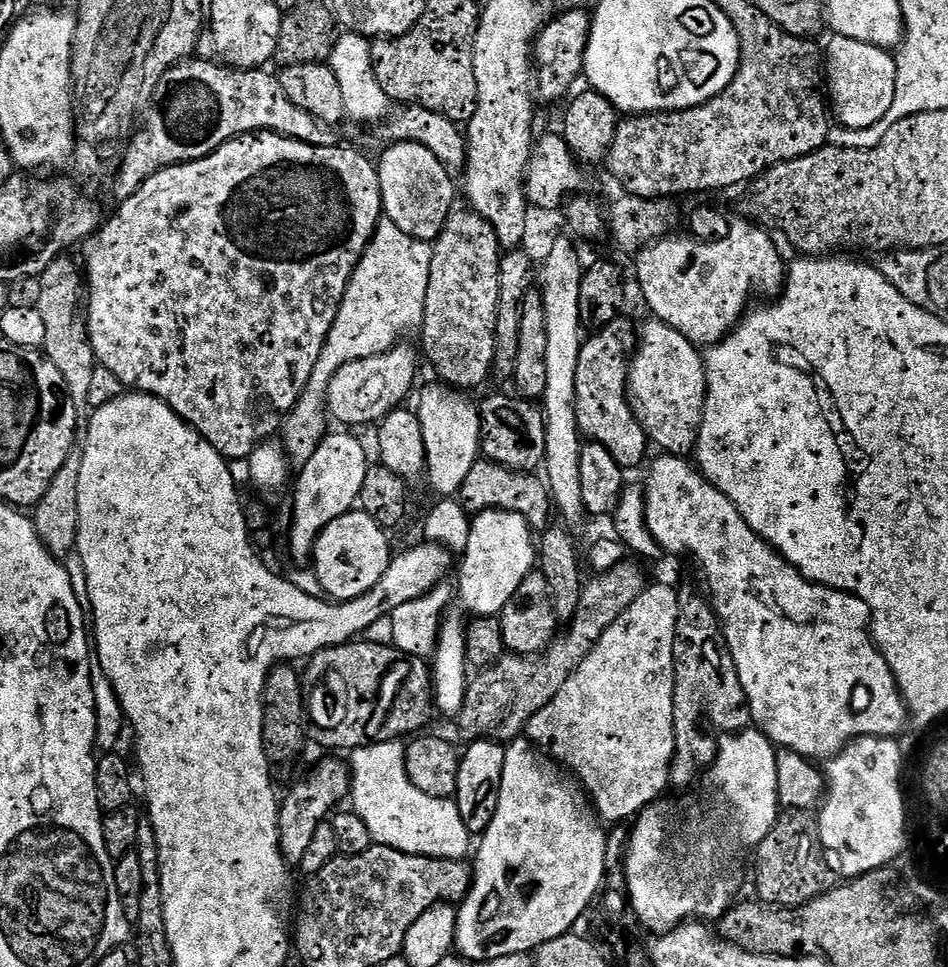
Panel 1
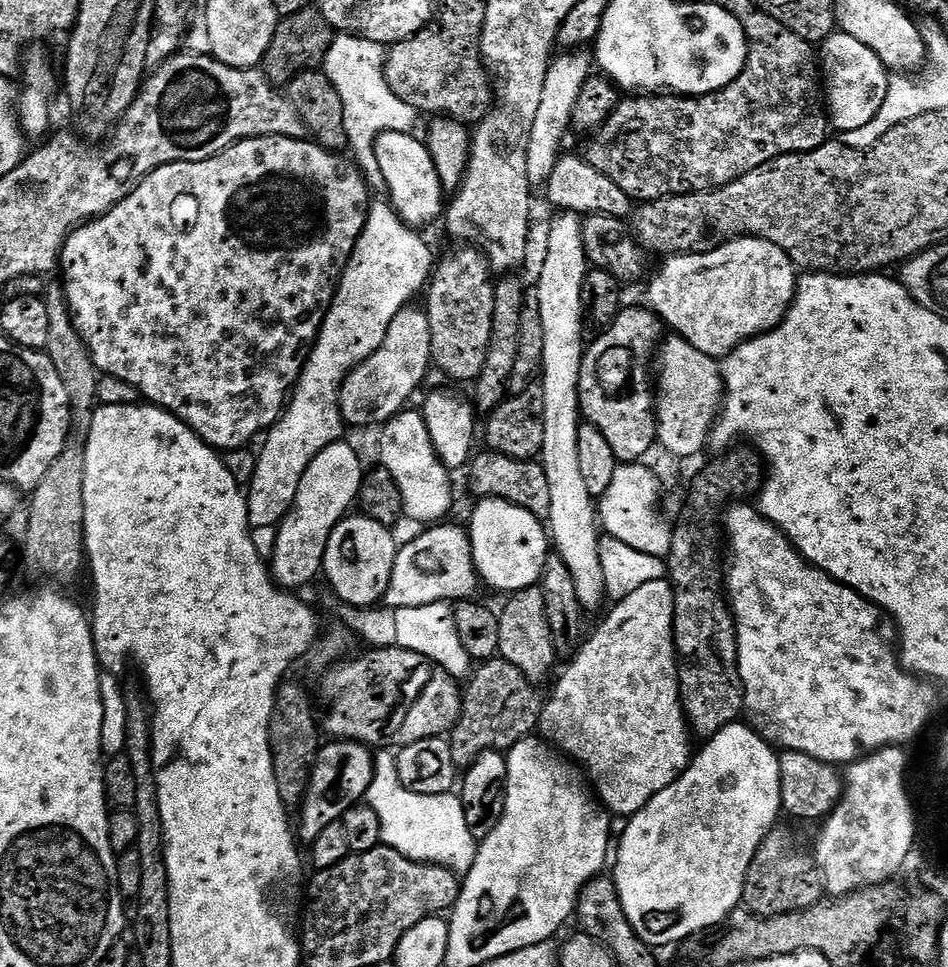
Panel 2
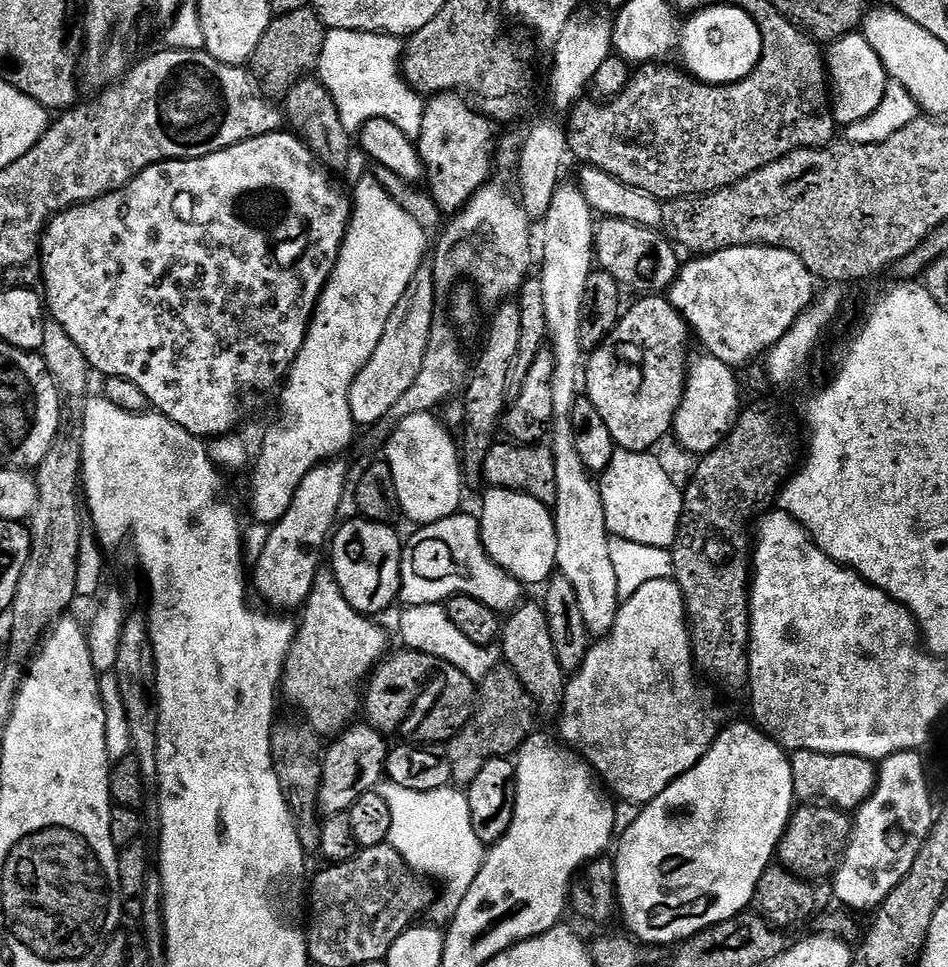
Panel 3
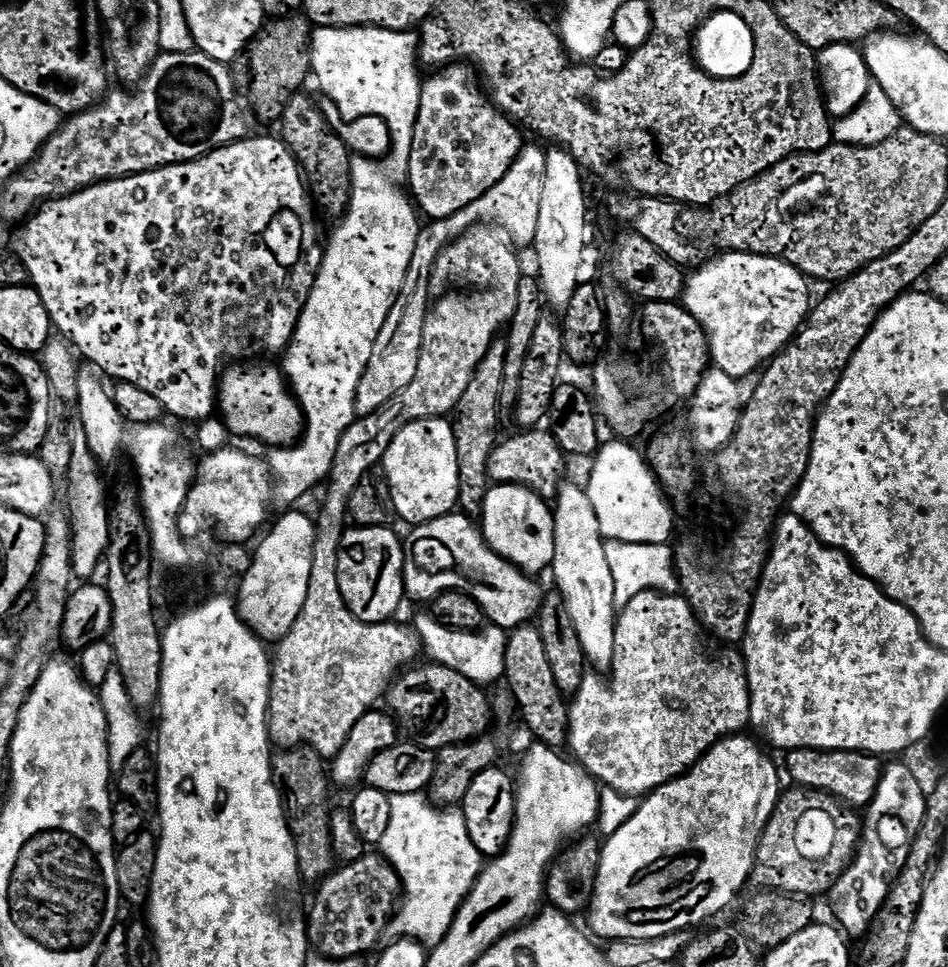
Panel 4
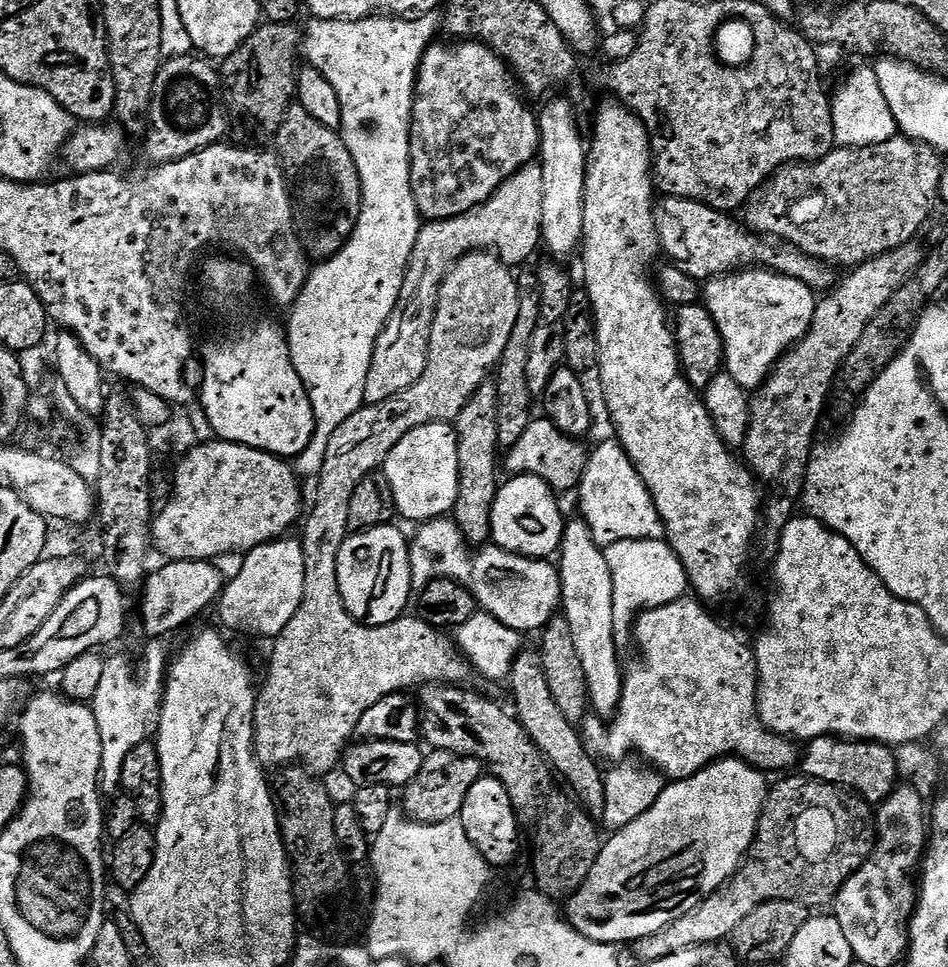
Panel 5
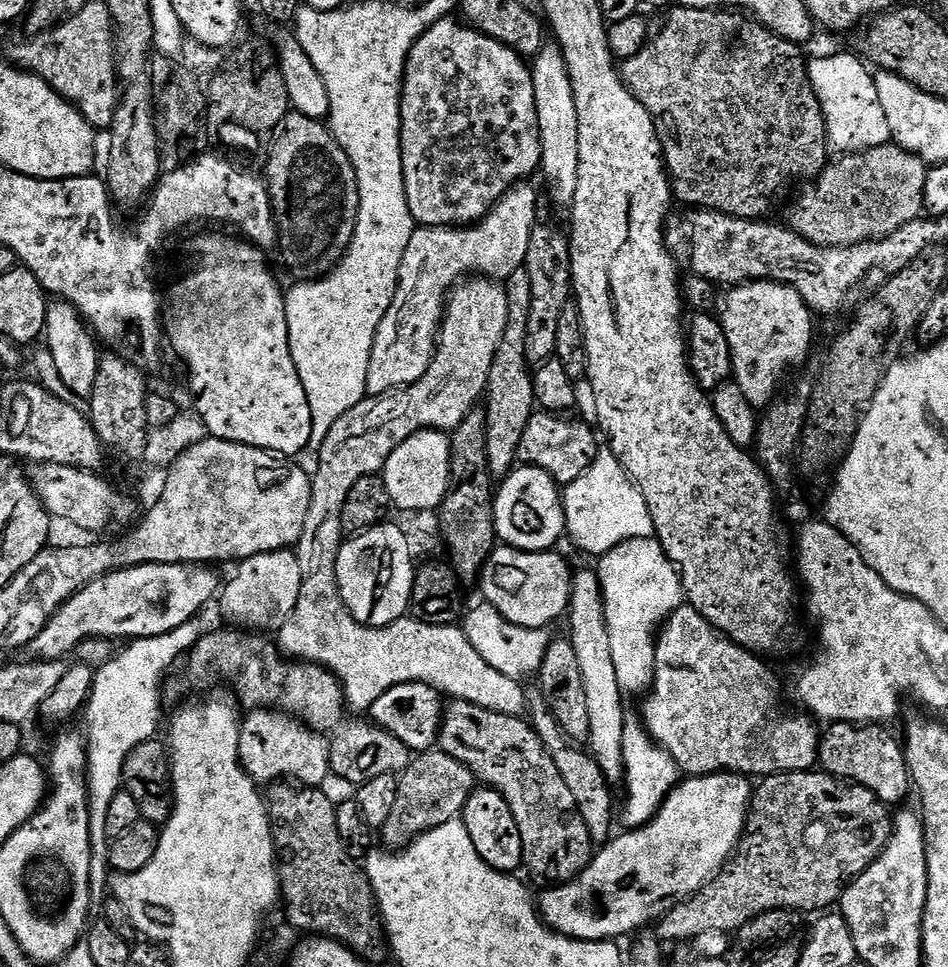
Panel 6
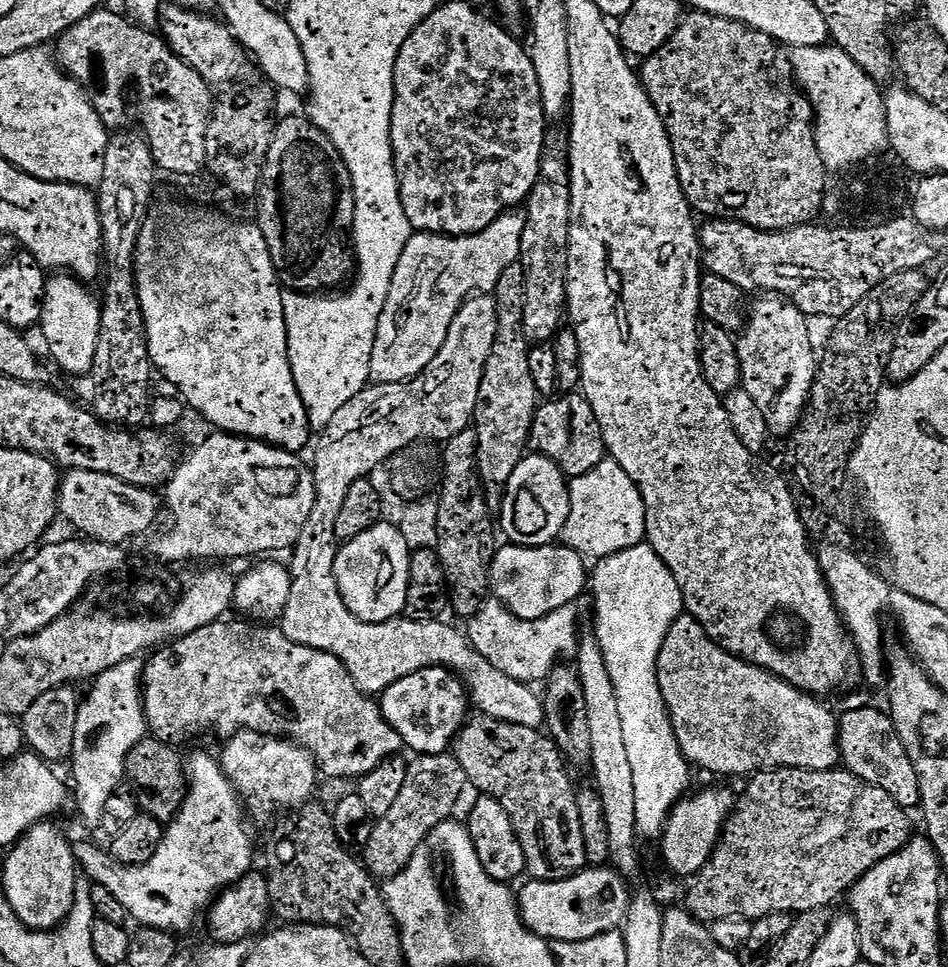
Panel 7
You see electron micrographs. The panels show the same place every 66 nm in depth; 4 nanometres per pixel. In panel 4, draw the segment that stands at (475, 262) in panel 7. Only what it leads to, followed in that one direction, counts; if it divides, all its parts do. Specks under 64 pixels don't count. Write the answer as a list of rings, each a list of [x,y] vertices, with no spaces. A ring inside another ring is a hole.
[[[525,147],[520,157],[510,166],[506,178],[498,182],[478,202],[466,206],[466,210],[458,210],[450,218],[442,218],[425,223],[418,234],[418,242],[414,246],[414,258],[410,270],[406,274],[406,282],[402,282],[402,290],[390,310],[390,318],[386,318],[386,326],[382,326],[382,334],[378,334],[378,342],[374,342],[374,350],[370,354],[370,362],[366,366],[366,374],[358,382],[356,395],[357,417],[369,416],[382,410],[394,397],[418,374],[418,358],[422,350],[422,330],[428,317],[430,297],[428,287],[432,277],[431,265],[436,263],[440,252],[457,240],[462,233],[475,228],[481,222],[495,224],[504,228],[506,234],[517,246],[535,245],[538,234],[538,210],[542,203],[542,190],[546,183],[545,149]]]

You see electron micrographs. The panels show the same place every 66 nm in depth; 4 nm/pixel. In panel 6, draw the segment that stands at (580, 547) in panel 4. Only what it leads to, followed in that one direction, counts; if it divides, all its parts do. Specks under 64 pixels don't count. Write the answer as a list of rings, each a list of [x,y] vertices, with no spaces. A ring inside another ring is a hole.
[[[577,571],[573,575],[572,603],[568,605],[567,620],[572,627],[570,639],[580,663],[582,683],[586,689],[586,703],[590,713],[590,734],[587,743],[598,766],[602,766],[602,774],[606,774],[608,783],[616,786],[624,778],[622,734],[626,719],[624,713],[626,693],[618,686],[618,673],[614,670],[614,657],[610,650],[610,630],[606,630],[604,591],[600,585],[599,575],[595,571]]]

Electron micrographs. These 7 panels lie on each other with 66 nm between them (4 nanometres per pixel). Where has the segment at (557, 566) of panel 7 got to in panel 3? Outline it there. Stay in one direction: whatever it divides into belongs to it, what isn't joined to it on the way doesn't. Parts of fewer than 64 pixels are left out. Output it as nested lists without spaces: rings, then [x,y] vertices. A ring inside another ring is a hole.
[[[457,514],[442,522],[417,527],[403,541],[400,550],[401,605],[413,608],[444,604],[451,596],[469,596],[482,602],[491,612],[507,614],[521,603],[522,585],[488,557],[480,541],[480,522],[475,515]]]

